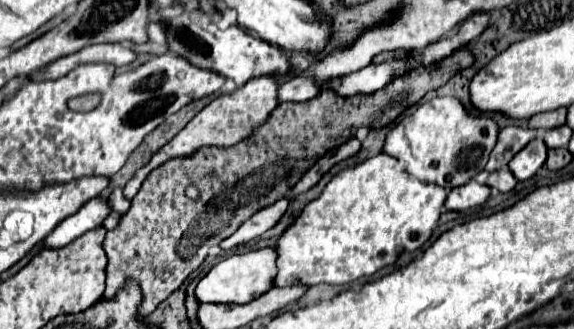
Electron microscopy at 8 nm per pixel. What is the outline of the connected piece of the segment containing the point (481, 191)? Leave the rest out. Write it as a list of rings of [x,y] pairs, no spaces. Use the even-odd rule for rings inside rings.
[[[469,181],[461,187],[453,187],[449,191],[449,197],[445,201],[445,207],[451,211],[463,211],[469,207],[481,205],[489,197],[489,187],[481,185],[477,181]]]

